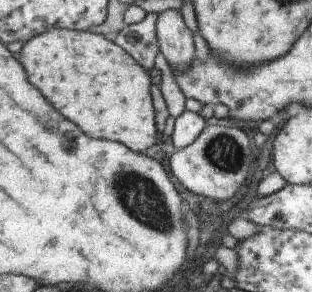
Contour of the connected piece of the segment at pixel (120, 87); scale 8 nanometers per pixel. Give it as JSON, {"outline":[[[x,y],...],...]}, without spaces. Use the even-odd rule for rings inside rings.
{"outline":[[[74,29],[48,30],[22,46],[18,62],[44,100],[86,136],[119,142],[135,153],[154,144],[157,128],[148,71],[113,42]]]}

